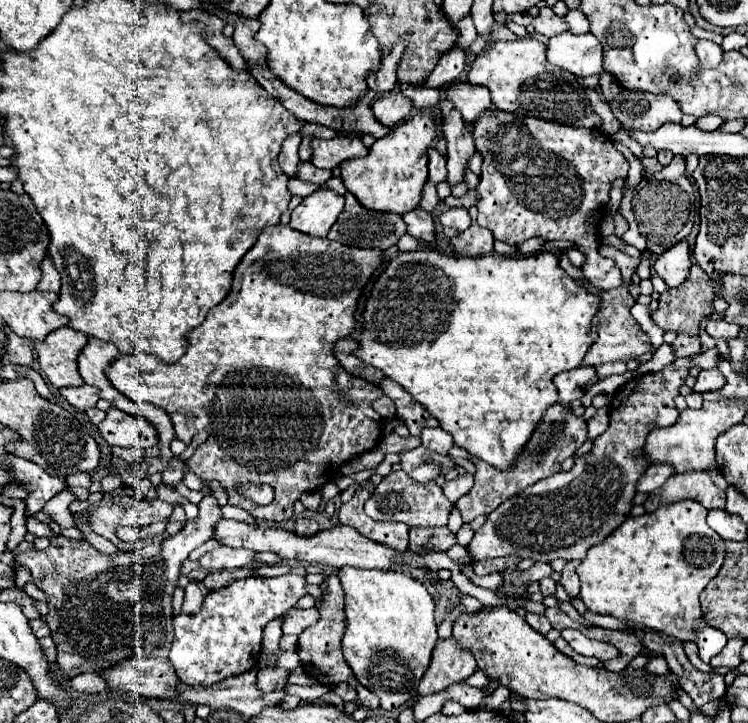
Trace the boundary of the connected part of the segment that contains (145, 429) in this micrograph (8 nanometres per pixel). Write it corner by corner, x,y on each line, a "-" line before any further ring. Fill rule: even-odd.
109,408
107,418
97,428
103,440
107,440
111,446
133,446
145,450
157,444
157,430
151,422
121,412
119,408

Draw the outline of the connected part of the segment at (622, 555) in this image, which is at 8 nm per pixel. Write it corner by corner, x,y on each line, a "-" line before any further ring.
681,500
677,504
661,506
651,514
629,516
613,536
607,536
601,544
589,548
585,560
577,566
577,574
581,578
581,594
579,598
585,602
589,612
615,616
619,620
643,624
655,632
673,636
681,642
691,640
699,648
699,658
709,662
717,656
725,644
727,636
712,626
701,626
695,632
695,620
701,616
699,594
705,590
709,580
717,576
723,560
725,560
725,544
717,532
713,532
707,522
707,508
697,504
697,500

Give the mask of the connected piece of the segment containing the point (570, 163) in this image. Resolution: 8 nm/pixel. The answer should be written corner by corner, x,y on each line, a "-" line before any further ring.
493,108
493,112
485,112
485,116
481,116
481,120
477,120
477,124
473,124
473,138
475,138
475,146
477,146
477,152
483,156
483,166
481,166
481,182
477,186
477,194
479,194
479,202
477,202
477,208
479,208
479,214
477,214
477,224
483,226
483,228
489,228
495,236
495,240
501,240
505,244
511,244
511,246
519,246
521,242
529,240
529,238
543,238
543,240
571,240
575,242
575,248
585,256
585,262
581,266
581,272
583,276
597,288
597,290
609,290
609,288
617,288
621,286
621,272
619,268
615,266
613,260
609,258
603,258
599,254
599,236
597,236
597,230
591,228
587,224
587,216
589,212
593,210
599,210
607,204
609,200
609,188
611,188
611,182
615,178
627,178
627,170
629,170
629,162
623,158
621,152
615,150
613,142
609,136
605,136
601,130
593,128
571,128
571,126
565,126
565,124
557,124
557,122
549,122
549,120
541,120
541,118
533,118
533,116
513,116
513,112
497,112

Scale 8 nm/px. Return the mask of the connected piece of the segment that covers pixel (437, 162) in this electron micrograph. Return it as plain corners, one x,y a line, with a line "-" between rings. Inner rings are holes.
429,148
429,182
441,184
447,180
447,168
445,168
445,156
439,154
435,148

